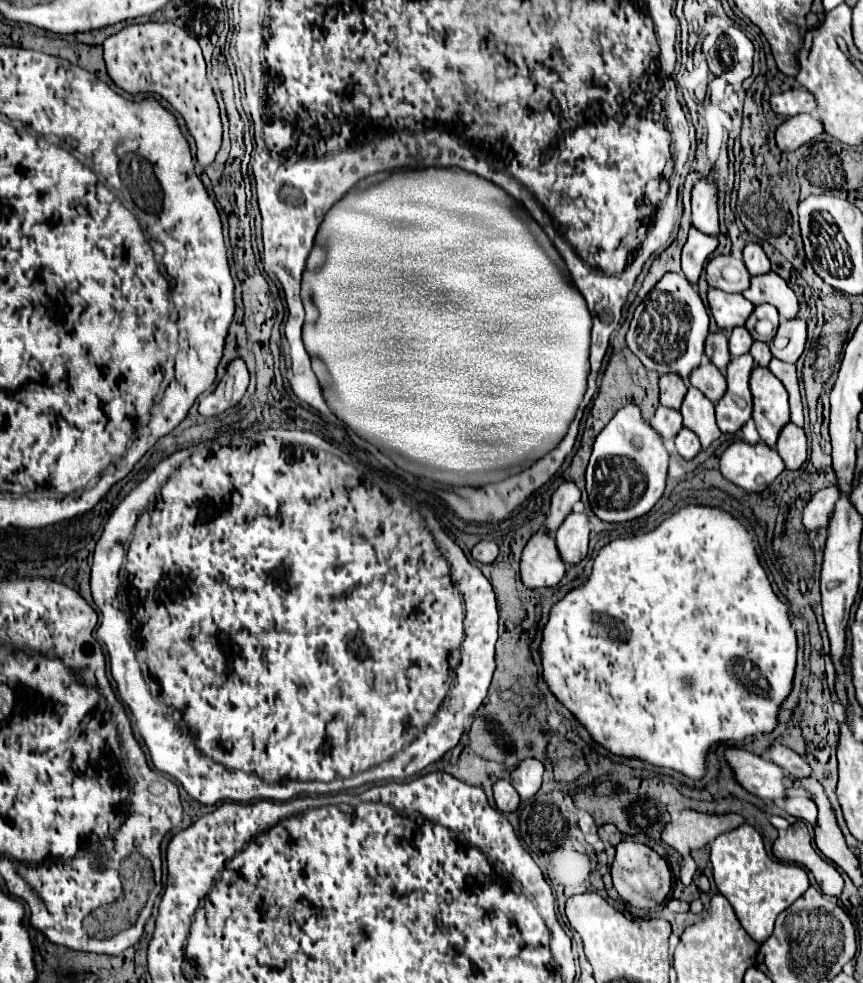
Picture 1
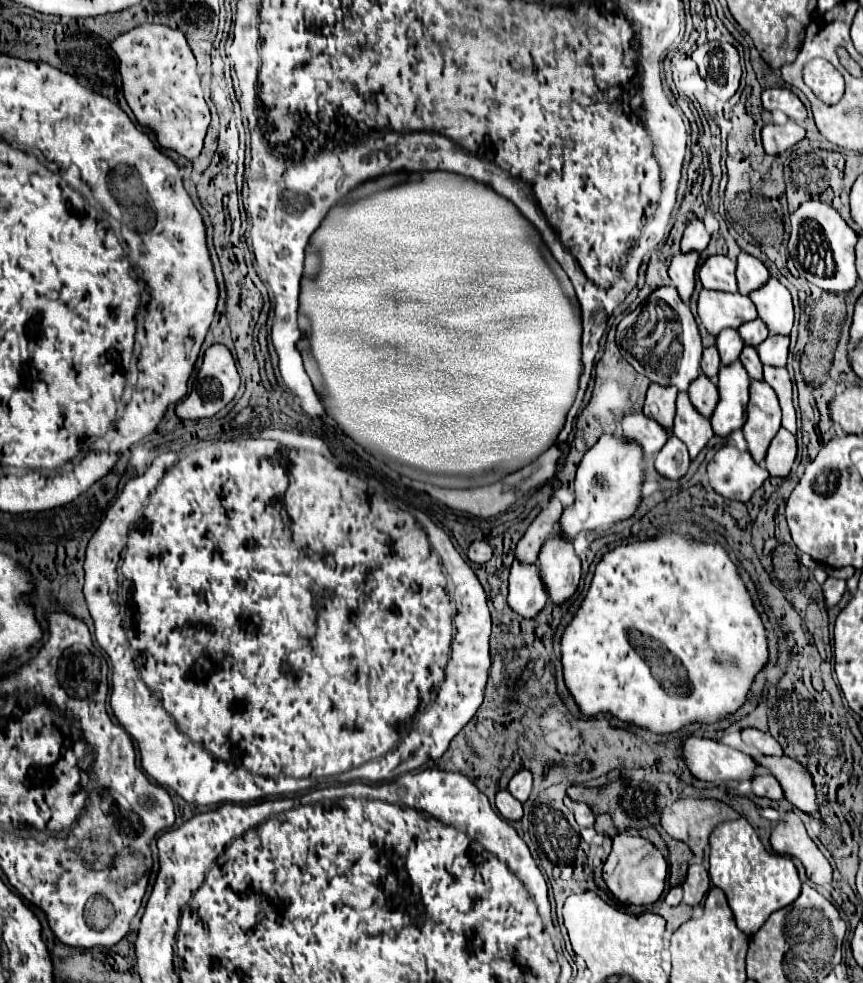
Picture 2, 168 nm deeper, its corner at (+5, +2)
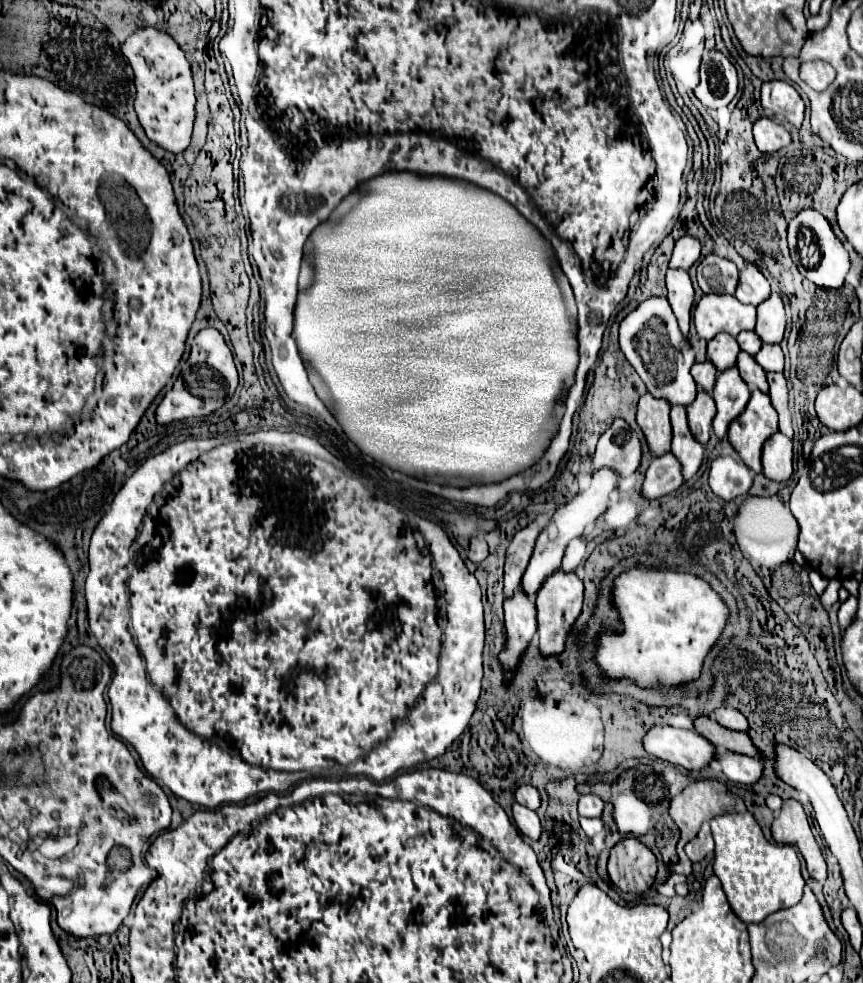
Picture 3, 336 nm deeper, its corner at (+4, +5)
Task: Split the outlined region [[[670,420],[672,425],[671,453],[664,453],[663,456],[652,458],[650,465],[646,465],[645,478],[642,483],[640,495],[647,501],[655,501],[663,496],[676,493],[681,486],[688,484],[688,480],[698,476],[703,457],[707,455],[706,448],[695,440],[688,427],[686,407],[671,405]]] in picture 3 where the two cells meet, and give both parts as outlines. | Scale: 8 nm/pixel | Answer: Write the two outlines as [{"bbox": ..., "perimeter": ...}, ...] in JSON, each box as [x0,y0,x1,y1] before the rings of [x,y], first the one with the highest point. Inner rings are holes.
[{"bbox":[670,405,706,485],"perimeter":[[[671,405],[670,420],[672,425],[671,453],[679,460],[684,485],[694,476],[698,476],[706,448],[695,440],[688,427],[686,407]]]},{"bbox":[640,453,684,501],"perimeter":[[[672,453],[652,458],[645,471],[640,495],[647,501],[676,493],[684,486],[680,462]]]}]

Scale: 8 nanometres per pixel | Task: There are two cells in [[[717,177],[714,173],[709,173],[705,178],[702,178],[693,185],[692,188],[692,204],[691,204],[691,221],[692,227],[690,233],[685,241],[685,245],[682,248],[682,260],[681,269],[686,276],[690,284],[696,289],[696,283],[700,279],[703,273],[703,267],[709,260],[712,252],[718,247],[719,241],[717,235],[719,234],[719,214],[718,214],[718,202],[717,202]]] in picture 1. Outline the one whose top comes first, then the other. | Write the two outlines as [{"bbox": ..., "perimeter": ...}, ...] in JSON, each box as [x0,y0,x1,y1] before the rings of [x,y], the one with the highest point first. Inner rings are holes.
[{"bbox":[691,173,719,236],"perimeter":[[[709,173],[693,185],[691,221],[692,227],[705,236],[719,234],[719,214],[717,202],[717,177]]]},{"bbox":[681,228,718,289],"perimeter":[[[690,228],[690,233],[681,251],[681,269],[695,289],[703,273],[703,267],[718,247],[718,242],[717,236],[705,236],[704,233],[697,232],[696,228]]]}]

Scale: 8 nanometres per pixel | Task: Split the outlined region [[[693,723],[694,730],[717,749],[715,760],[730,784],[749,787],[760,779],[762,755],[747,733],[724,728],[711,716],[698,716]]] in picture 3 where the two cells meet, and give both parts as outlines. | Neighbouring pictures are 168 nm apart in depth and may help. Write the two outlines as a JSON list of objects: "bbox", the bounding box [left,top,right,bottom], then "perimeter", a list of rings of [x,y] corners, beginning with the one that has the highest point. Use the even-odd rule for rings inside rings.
[{"bbox":[694,716,762,758],"perimeter":[[[698,716],[694,720],[694,730],[699,732],[717,751],[736,752],[751,758],[762,758],[761,752],[752,744],[747,733],[724,728],[711,716]]]},{"bbox":[715,749,763,787],"perimeter":[[[720,749],[716,751],[715,760],[720,764],[722,772],[732,785],[749,787],[762,776],[763,767],[759,758],[751,758],[751,756]]]}]

